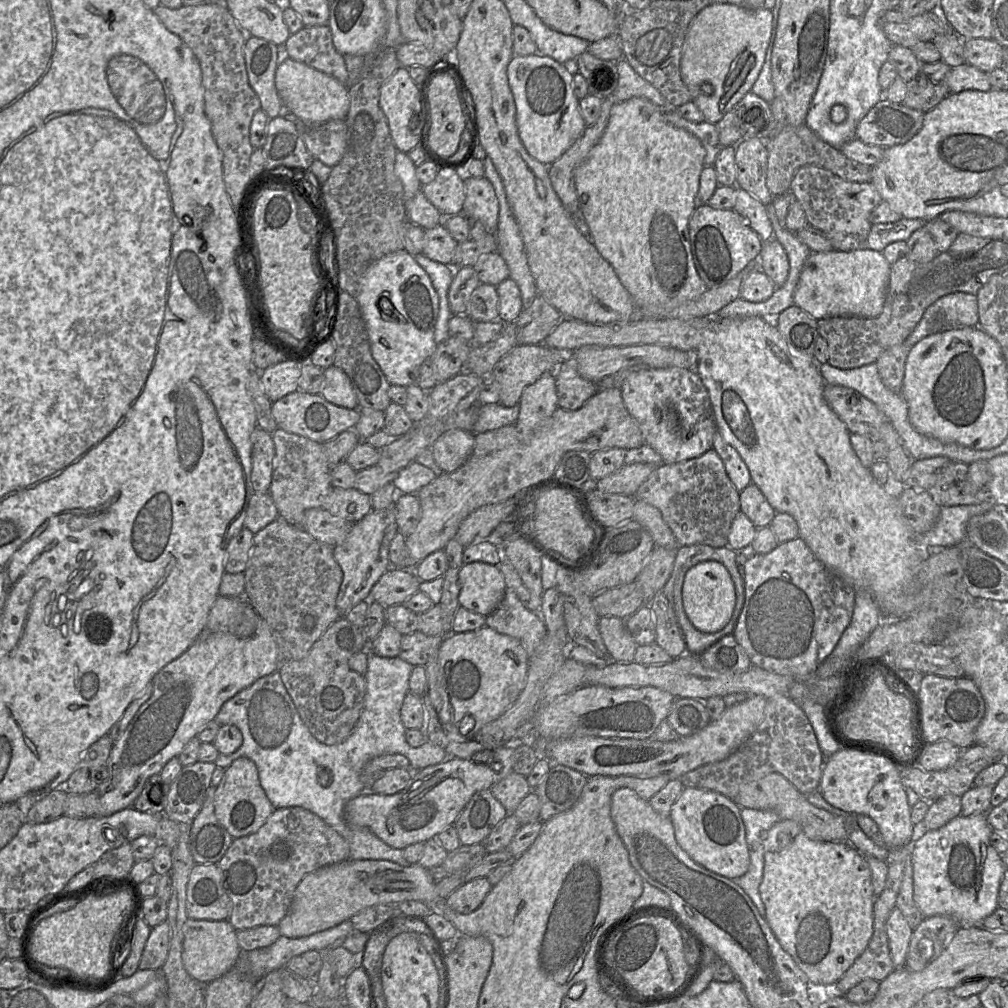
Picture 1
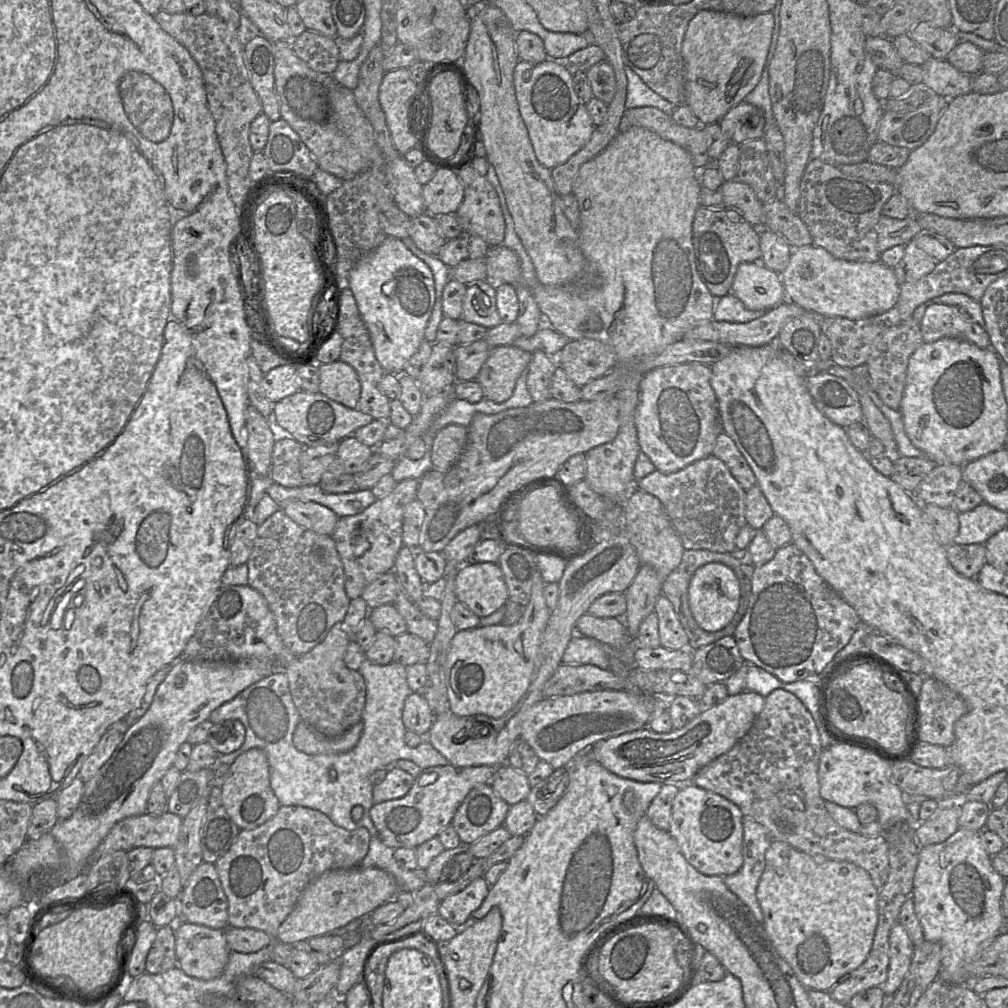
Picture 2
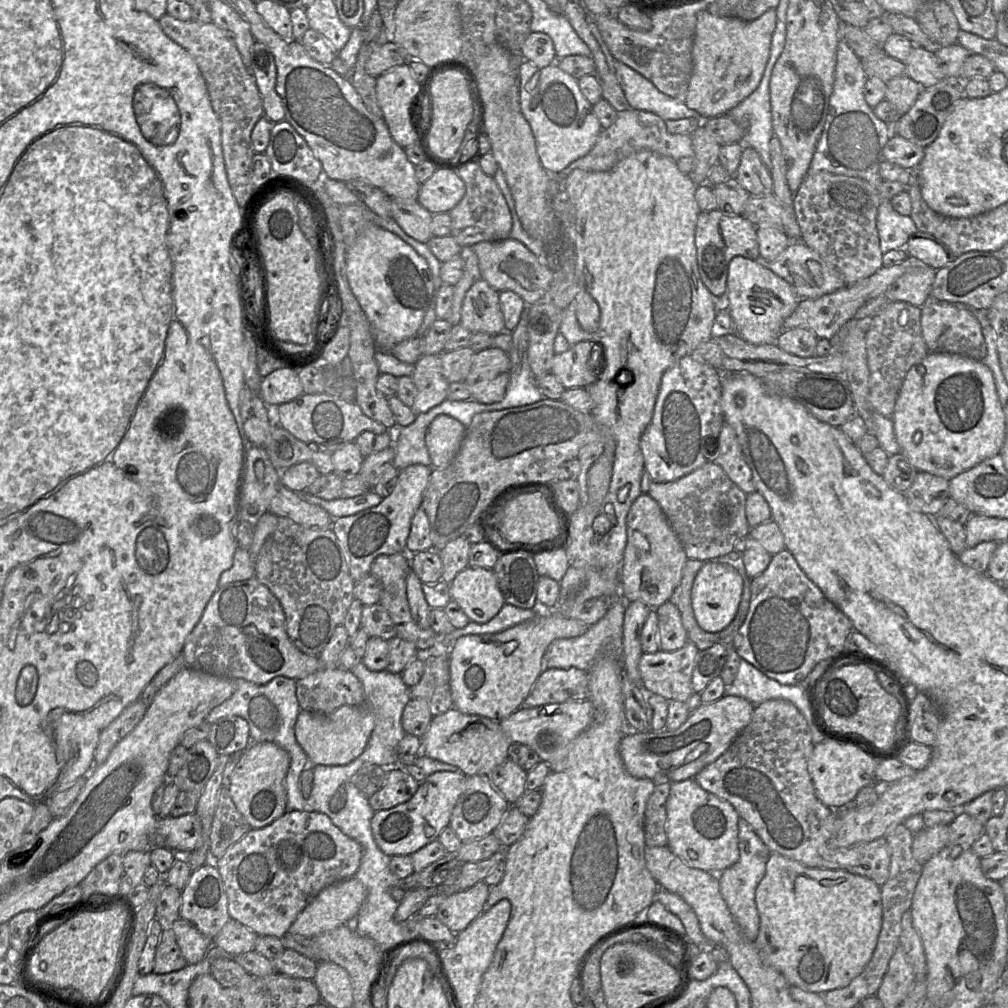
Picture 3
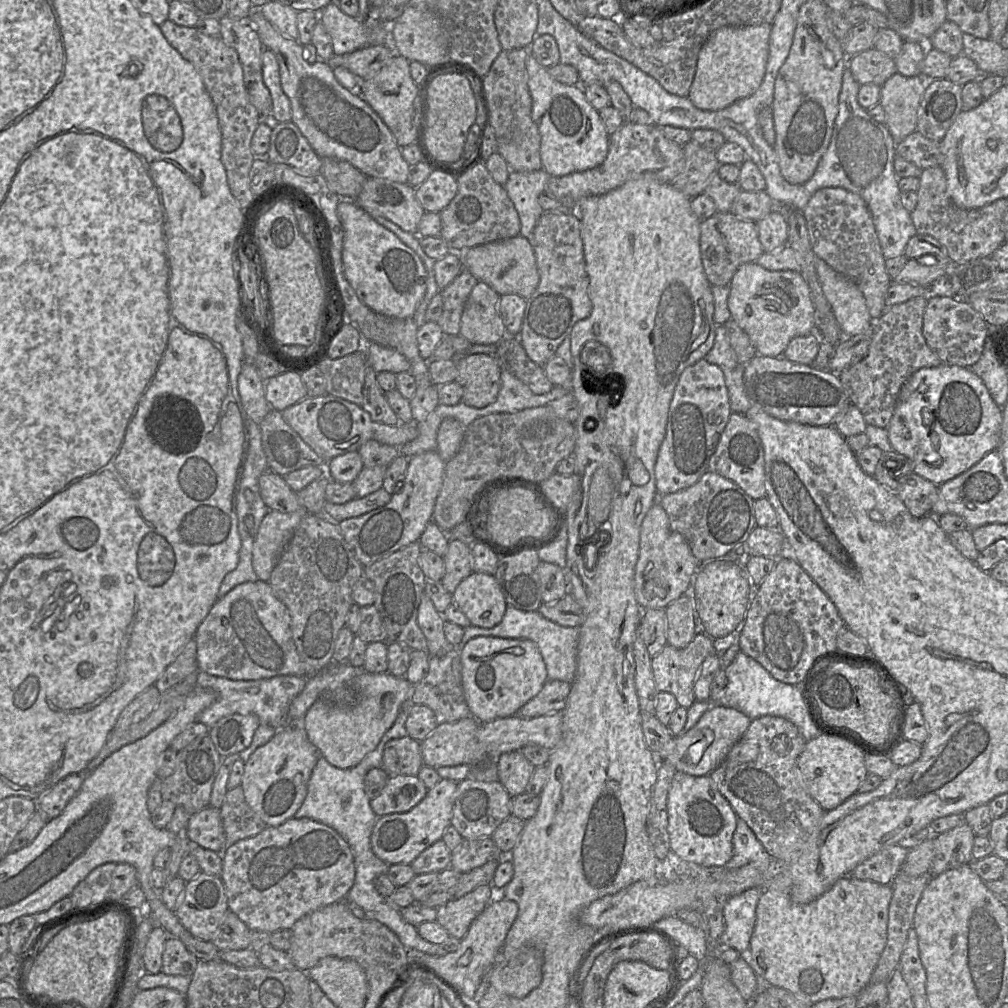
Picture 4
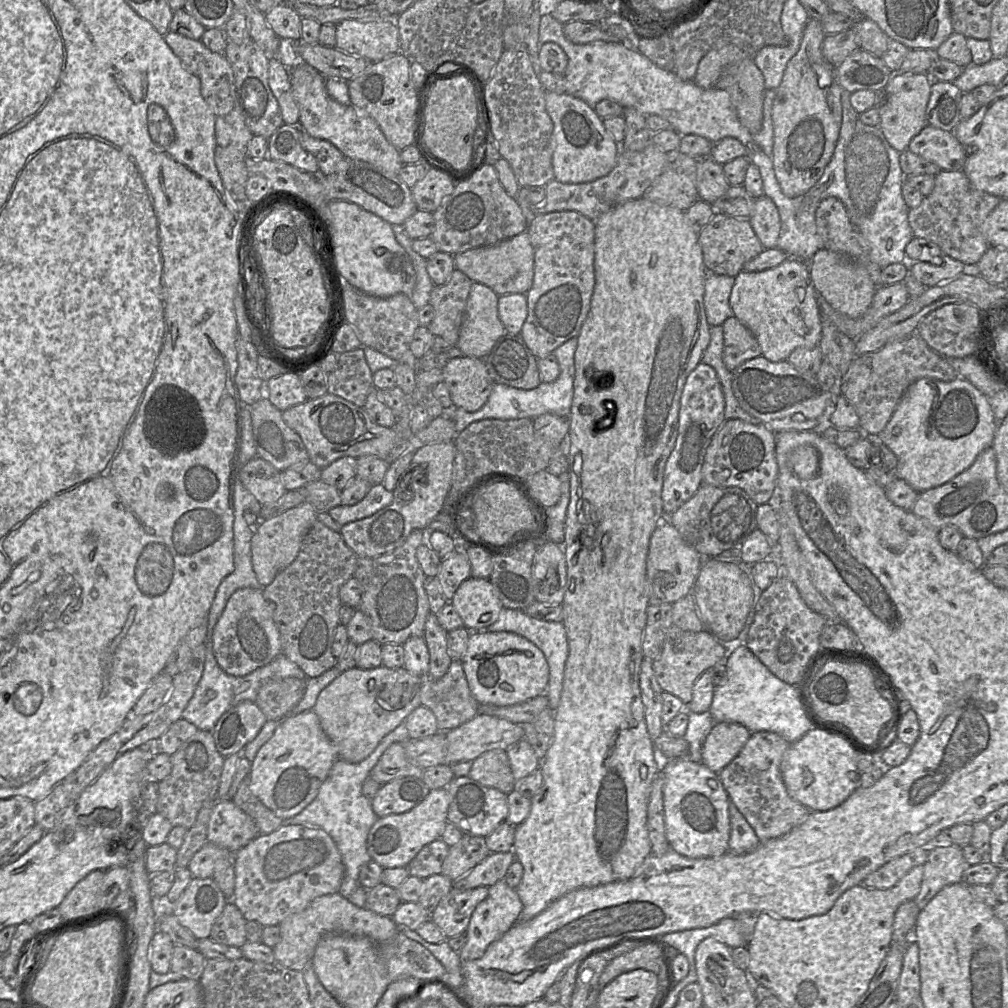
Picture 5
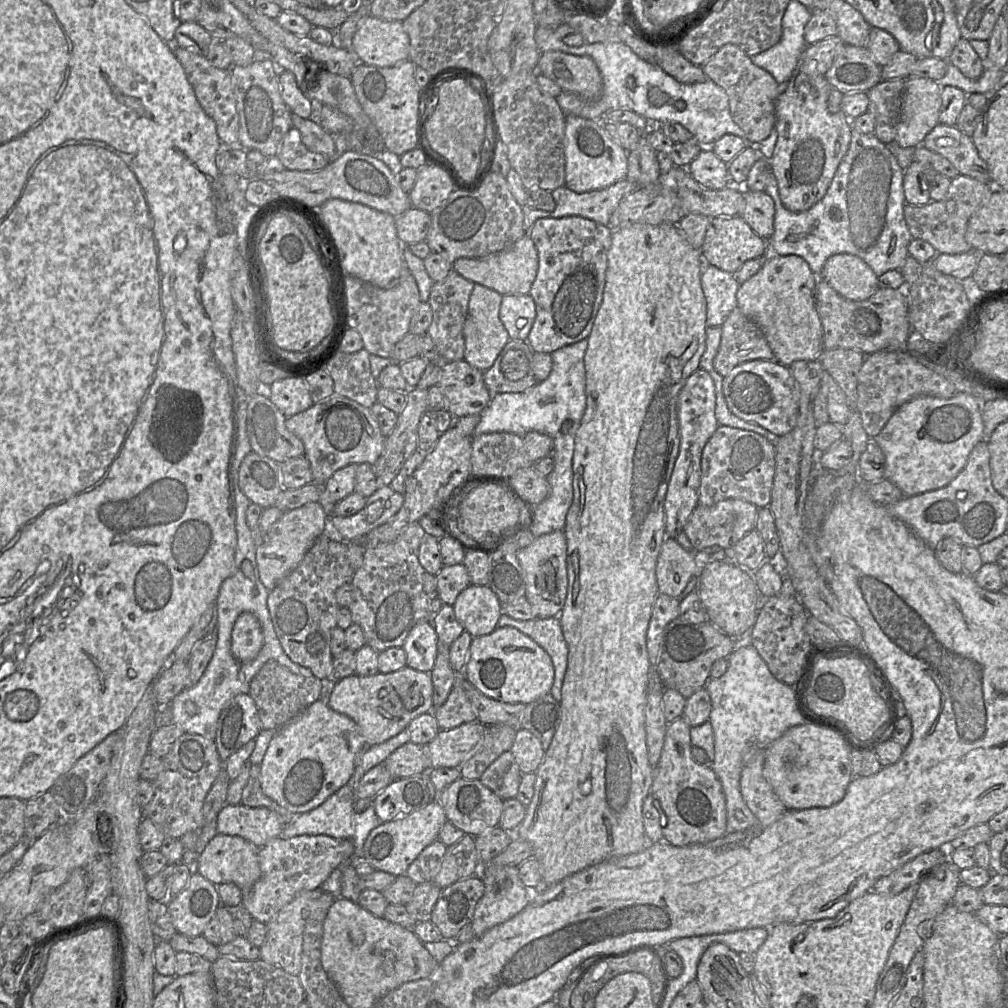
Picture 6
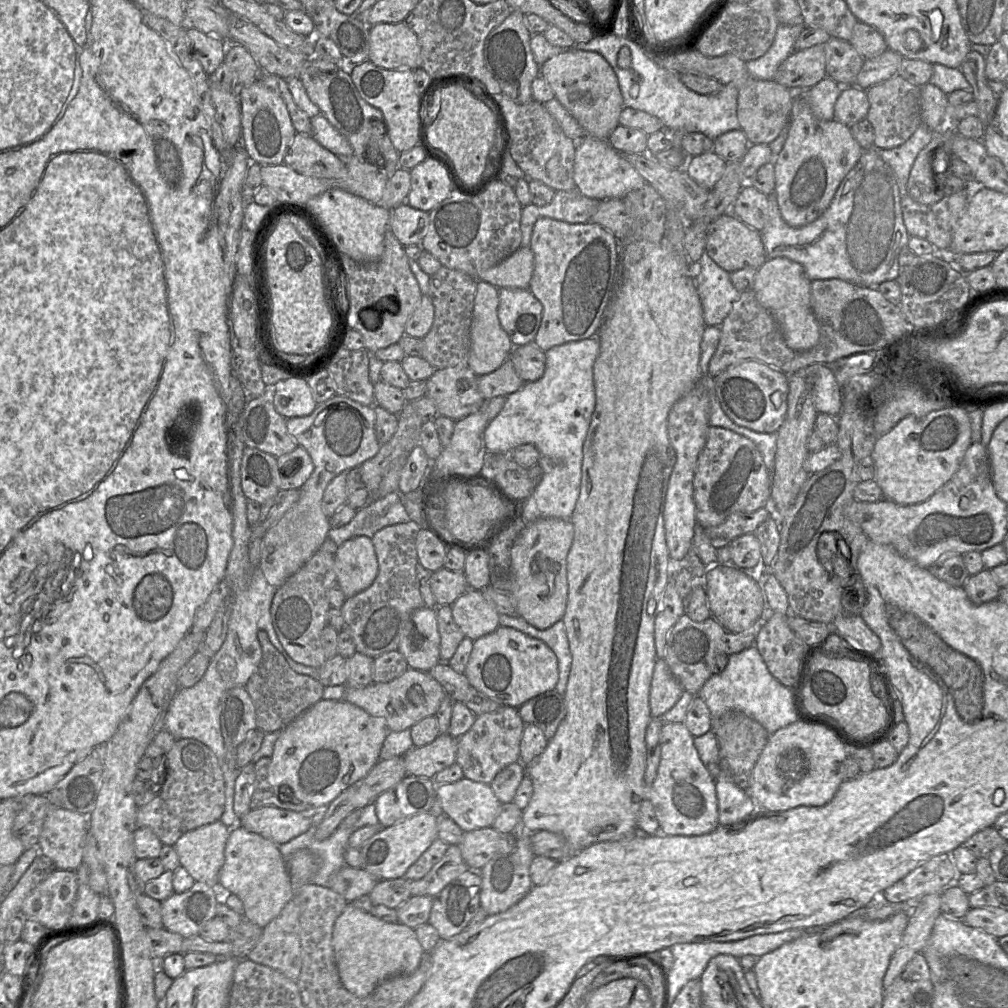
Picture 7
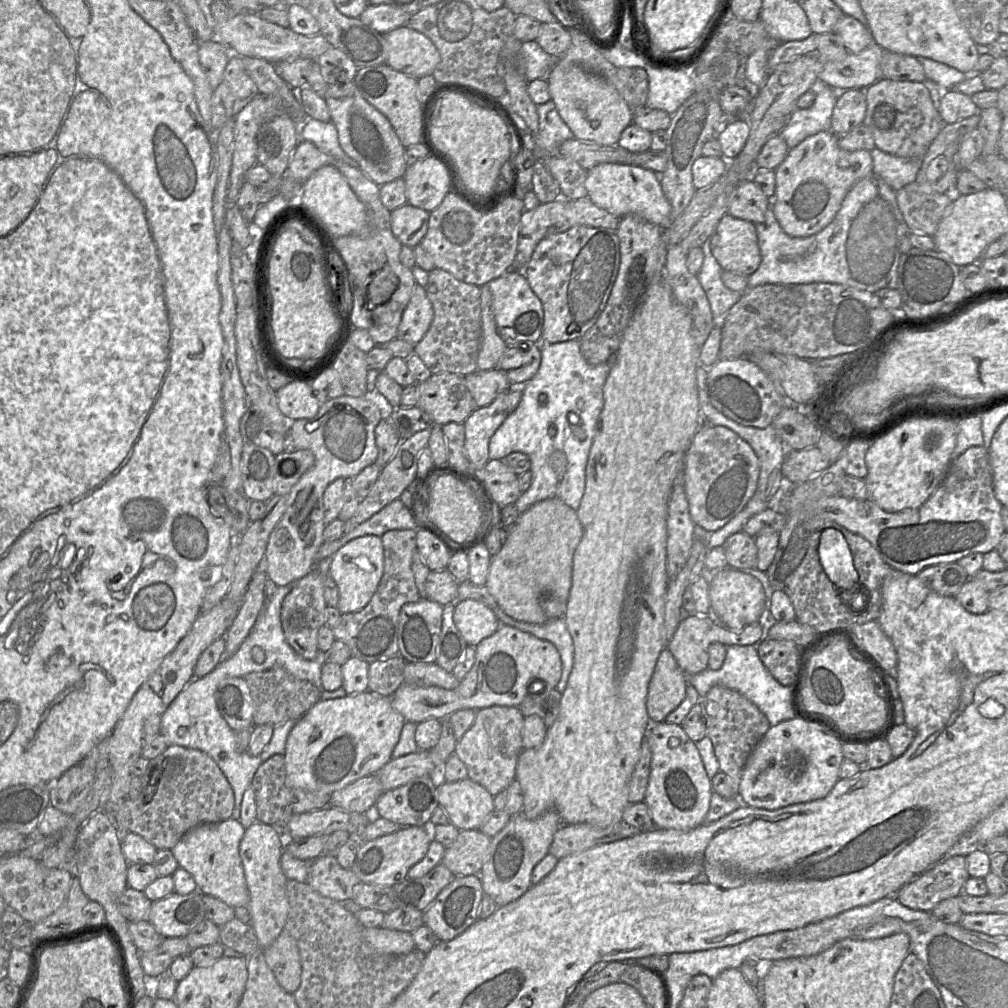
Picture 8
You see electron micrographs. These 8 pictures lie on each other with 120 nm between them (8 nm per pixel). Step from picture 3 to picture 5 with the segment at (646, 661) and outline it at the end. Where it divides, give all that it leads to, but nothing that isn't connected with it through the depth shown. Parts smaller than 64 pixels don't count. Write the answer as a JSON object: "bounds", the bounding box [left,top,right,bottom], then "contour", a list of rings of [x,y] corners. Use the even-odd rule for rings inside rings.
{"bounds":[653,625,728,708],"contour":[[[672,625],[660,655],[653,660],[653,670],[663,692],[677,696],[686,708],[692,700],[694,684],[702,673],[713,669],[718,663],[724,663],[728,651],[721,642],[726,641],[719,641],[709,630],[691,632]]]}

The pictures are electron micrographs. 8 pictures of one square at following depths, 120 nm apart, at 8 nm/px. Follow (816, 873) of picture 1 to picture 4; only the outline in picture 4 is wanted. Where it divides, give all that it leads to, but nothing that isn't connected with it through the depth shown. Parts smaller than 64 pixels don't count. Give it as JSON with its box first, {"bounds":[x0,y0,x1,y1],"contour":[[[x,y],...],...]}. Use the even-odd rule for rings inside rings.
{"bounds":[741,876,891,1004],"contour":[[[851,876],[840,878],[827,892],[804,905],[793,903],[785,891],[764,887],[756,907],[756,922],[748,953],[741,956],[756,974],[758,990],[763,984],[784,988],[812,1004],[858,995],[869,984],[885,947],[891,897],[891,884],[883,885]]]}

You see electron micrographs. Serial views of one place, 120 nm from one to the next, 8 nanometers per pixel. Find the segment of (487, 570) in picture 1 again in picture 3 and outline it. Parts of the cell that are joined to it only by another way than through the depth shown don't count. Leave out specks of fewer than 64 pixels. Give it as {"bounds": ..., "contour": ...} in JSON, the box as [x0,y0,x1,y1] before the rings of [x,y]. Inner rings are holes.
{"bounds":[450,568,505,624],"contour":[[[472,568],[461,571],[450,584],[450,596],[471,622],[485,624],[505,604],[493,569]]]}

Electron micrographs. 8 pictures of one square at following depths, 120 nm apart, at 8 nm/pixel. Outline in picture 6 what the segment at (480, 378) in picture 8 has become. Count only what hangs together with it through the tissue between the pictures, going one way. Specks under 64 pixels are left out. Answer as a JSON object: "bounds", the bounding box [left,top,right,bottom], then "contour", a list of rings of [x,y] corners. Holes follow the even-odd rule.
{"bounds":[483,339,537,394],"contour":[[[510,339],[493,365],[483,373],[492,394],[523,392],[537,383],[533,373],[533,350],[527,341]]]}

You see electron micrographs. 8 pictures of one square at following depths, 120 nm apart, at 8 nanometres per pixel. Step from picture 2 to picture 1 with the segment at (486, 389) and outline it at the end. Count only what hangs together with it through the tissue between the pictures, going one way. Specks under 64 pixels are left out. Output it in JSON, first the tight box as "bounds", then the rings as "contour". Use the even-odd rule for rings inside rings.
{"bounds":[490,344,561,407],"contour":[[[544,344],[516,345],[494,366],[490,379],[497,384],[499,403],[513,407],[519,403],[523,390],[545,372],[555,372],[561,352]]]}

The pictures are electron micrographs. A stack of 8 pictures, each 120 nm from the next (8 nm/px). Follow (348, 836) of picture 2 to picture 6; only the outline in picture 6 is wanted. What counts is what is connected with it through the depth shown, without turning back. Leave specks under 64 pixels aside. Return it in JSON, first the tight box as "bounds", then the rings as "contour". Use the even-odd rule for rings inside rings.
{"bounds":[241,835,354,924],"contour":[[[328,835],[275,837],[259,849],[261,876],[249,890],[244,890],[241,906],[254,920],[267,924],[300,891],[321,888],[331,872],[343,862],[349,861],[353,854],[354,844],[350,839],[338,839]]]}

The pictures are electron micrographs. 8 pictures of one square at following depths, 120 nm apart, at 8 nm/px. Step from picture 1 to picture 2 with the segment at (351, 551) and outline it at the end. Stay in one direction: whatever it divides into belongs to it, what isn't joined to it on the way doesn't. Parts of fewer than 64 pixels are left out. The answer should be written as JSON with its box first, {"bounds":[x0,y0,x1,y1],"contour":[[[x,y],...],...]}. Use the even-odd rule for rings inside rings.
{"bounds":[332,480,419,600],"contour":[[[419,480],[397,482],[385,498],[376,500],[360,514],[340,517],[332,533],[345,573],[345,591],[350,600],[361,597],[363,591],[383,574],[394,571],[394,564],[402,548],[402,524],[406,506],[416,499]]]}

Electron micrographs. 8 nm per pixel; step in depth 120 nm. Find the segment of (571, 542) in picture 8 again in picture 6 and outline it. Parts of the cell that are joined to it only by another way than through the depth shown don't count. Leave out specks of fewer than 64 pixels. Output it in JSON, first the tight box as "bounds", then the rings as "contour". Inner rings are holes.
{"bounds":[518,530,568,618],"contour":[[[563,530],[535,537],[534,541],[518,553],[524,571],[526,599],[536,618],[558,617],[566,602],[568,591],[567,541]]]}

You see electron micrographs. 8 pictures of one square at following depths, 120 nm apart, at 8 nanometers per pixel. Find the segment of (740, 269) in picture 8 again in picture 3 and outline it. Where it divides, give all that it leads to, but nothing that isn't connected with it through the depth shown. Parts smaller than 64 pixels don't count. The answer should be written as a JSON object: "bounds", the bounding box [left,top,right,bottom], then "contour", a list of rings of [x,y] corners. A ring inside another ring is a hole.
{"bounds":[695,209,760,297],"contour":[[[717,209],[700,211],[695,228],[697,266],[703,284],[713,296],[719,297],[726,292],[728,267],[734,257],[760,260],[756,229],[742,215],[729,215]]]}

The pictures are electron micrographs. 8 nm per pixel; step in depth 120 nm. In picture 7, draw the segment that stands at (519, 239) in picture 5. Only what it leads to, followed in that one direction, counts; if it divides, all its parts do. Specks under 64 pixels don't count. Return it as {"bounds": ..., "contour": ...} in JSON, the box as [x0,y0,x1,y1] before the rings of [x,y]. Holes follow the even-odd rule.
{"bounds":[477,246,534,289],"contour":[[[521,246],[497,265],[479,273],[477,280],[499,288],[528,289],[534,270],[534,255],[530,247]]]}

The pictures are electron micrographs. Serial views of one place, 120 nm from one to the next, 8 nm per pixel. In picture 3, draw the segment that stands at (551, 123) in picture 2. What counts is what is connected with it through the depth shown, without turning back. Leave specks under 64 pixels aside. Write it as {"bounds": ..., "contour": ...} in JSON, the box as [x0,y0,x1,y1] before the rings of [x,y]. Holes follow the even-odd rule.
{"bounds":[519,60,603,175],"contour":[[[524,60],[519,67],[520,109],[533,132],[536,152],[542,167],[551,175],[559,175],[573,161],[585,156],[594,146],[603,129],[593,108],[582,94],[577,79],[562,71],[557,64],[537,67]]]}

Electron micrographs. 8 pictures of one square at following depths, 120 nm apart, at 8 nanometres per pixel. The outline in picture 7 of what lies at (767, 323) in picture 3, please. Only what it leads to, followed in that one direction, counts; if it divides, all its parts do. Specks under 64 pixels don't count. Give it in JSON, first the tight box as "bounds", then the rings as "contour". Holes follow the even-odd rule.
{"bounds":[751,257,819,351],"contour":[[[786,257],[766,260],[758,269],[751,290],[758,302],[779,324],[786,345],[794,351],[807,351],[819,340],[819,327],[810,302],[811,281],[804,268]]]}

